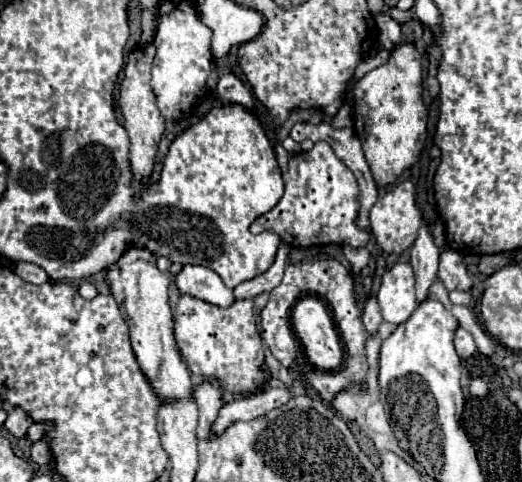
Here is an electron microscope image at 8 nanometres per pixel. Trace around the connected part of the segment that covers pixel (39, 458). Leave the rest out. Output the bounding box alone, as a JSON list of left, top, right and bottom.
[30,440,53,465]

